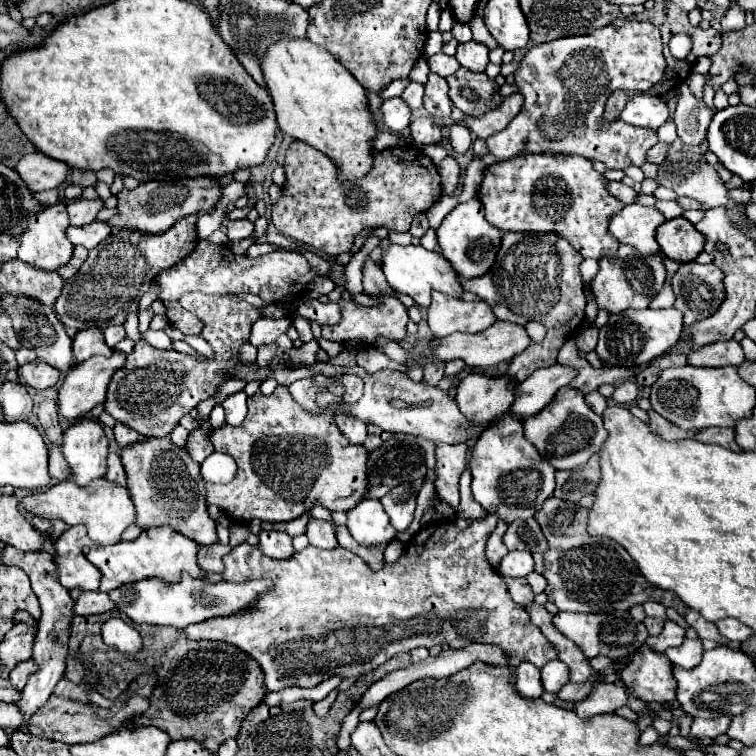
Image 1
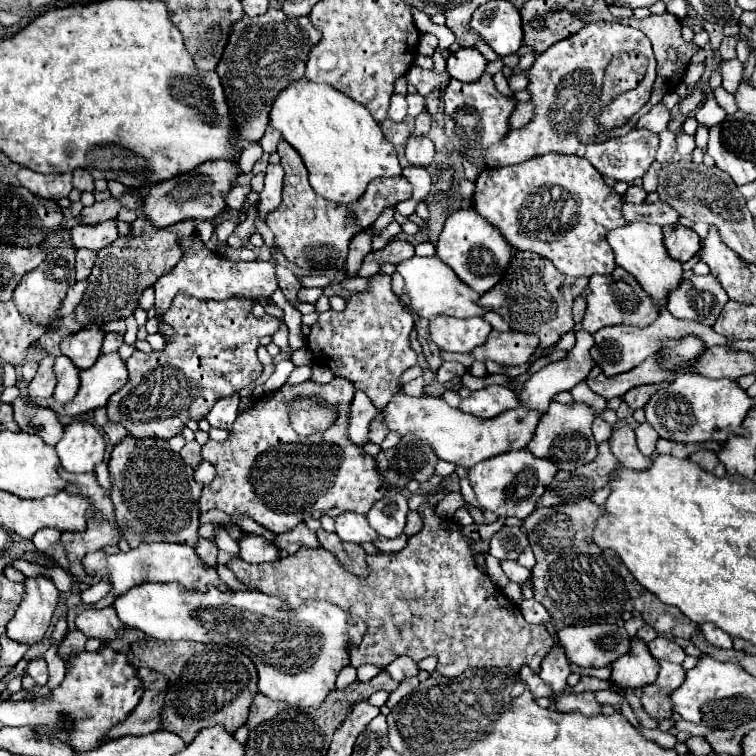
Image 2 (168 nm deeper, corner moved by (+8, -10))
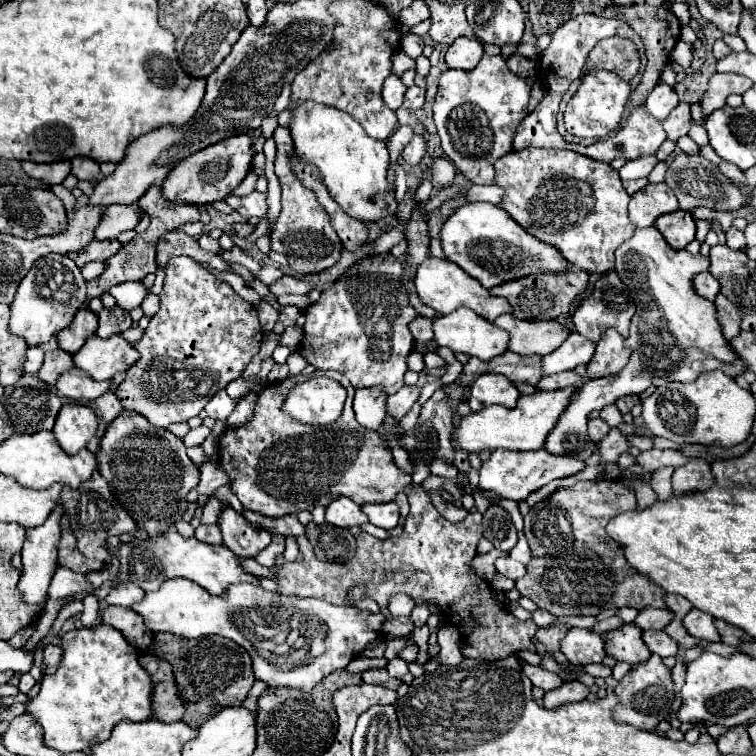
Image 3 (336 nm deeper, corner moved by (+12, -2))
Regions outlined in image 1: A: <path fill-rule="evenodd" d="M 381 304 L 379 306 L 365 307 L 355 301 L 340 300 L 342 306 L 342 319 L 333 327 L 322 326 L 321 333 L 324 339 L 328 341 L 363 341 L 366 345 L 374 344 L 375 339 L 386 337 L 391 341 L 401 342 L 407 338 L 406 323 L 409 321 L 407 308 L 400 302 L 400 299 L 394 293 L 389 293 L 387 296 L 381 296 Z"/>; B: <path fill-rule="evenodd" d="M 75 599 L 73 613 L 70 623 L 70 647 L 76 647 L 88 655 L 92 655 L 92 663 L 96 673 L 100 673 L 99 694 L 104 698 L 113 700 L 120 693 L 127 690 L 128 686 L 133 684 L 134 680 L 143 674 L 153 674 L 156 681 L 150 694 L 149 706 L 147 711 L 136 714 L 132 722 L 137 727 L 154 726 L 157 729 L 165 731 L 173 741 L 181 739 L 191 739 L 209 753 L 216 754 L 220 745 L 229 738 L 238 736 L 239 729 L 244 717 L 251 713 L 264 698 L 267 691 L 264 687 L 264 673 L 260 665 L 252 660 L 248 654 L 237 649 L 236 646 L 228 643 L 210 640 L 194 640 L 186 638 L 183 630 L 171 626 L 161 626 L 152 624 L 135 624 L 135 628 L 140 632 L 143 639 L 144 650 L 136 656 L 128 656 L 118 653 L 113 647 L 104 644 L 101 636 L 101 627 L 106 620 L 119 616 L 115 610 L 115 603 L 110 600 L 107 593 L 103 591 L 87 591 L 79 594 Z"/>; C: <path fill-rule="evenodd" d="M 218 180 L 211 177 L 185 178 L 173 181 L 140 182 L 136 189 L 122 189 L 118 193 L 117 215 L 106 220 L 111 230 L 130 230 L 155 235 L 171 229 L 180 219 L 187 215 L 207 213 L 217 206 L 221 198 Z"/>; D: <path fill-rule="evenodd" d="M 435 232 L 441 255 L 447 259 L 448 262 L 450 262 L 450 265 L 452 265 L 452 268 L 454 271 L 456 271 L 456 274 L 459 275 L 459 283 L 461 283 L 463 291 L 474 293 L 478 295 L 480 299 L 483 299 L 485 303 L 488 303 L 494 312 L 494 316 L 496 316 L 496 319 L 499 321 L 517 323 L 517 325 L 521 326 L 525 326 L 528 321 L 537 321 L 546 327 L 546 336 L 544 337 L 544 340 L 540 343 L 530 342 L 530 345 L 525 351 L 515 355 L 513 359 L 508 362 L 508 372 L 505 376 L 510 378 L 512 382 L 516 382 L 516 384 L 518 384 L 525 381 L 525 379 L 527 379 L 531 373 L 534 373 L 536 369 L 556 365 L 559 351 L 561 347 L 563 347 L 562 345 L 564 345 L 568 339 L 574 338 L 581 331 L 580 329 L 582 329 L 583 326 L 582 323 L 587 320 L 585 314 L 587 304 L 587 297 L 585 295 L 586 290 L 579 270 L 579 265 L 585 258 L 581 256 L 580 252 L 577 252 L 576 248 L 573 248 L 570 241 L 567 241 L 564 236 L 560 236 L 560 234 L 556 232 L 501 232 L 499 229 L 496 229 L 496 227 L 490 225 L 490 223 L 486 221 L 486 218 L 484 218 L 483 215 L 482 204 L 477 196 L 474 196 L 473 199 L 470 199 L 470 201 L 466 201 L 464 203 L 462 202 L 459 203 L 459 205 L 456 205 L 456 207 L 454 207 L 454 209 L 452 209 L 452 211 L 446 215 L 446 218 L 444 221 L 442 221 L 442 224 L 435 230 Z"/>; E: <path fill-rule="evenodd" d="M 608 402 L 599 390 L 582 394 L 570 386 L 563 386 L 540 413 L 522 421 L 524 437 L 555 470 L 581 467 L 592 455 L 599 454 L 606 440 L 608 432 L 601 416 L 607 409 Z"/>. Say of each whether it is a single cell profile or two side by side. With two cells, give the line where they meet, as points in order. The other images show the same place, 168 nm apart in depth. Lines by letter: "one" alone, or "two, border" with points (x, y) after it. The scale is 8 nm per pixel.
A: one
B: two, border (114, 610), (110, 609), (88, 615), (74, 615)
C: one
D: two, border (503, 232), (495, 259), (487, 270), (479, 276), (462, 277), (460, 279)
E: two, border (585, 394), (585, 402), (596, 413), (601, 415)

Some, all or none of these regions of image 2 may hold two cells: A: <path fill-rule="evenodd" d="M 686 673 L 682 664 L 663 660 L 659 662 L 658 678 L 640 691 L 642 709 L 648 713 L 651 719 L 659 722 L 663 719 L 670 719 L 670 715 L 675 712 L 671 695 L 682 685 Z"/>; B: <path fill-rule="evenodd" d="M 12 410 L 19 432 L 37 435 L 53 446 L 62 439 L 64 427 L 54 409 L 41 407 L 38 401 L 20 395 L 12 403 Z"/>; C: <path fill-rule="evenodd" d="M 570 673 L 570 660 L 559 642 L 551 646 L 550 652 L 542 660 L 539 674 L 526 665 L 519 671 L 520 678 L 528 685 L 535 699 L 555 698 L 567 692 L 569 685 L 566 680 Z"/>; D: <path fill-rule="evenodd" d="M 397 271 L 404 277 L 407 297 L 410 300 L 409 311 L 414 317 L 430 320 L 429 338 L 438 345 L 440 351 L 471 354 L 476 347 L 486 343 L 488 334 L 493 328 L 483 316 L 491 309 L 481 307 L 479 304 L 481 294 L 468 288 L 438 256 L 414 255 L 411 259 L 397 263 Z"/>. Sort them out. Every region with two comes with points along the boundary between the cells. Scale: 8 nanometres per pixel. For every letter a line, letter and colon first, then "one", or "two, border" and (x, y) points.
A: one
B: one
C: two, border (539, 674), (553, 691), (554, 696)
D: two, border (482, 317), (457, 317), (441, 314), (434, 316), (430, 320)

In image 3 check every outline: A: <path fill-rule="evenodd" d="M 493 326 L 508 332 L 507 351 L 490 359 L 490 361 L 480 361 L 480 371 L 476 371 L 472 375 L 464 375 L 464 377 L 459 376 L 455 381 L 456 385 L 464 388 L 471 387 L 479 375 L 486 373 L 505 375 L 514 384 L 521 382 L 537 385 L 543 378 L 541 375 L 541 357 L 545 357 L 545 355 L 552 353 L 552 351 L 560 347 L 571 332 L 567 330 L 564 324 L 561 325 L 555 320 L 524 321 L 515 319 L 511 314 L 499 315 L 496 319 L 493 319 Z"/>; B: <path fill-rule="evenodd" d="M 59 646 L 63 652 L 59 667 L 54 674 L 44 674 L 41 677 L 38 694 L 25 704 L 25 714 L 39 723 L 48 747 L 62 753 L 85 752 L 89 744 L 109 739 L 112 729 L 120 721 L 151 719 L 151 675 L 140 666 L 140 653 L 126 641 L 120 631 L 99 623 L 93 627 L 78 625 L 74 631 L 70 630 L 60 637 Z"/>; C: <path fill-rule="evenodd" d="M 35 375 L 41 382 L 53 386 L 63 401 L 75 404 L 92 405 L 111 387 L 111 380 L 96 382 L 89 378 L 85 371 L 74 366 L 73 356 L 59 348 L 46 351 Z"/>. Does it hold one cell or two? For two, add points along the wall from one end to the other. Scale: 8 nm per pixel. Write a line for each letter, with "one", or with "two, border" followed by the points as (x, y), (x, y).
A: two, border (507, 350), (523, 355), (537, 354), (540, 357)
B: one
C: two, border (73, 366), (69, 367), (55, 381), (54, 386)

